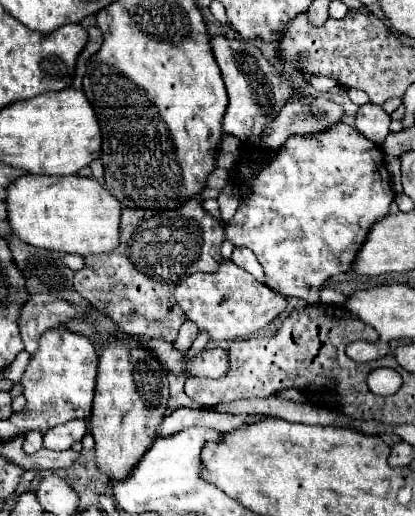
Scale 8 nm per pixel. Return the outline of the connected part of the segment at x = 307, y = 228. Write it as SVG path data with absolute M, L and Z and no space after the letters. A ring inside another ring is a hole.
M341 122L341 126L331 126L313 136L293 136L277 150L277 154L263 154L261 150L249 148L243 156L245 158L241 158L235 168L235 180L247 184L251 190L249 196L241 200L233 220L225 226L225 238L233 246L245 246L255 252L265 268L269 288L317 304L317 290L325 280L349 270L369 226L389 214L395 192L391 190L389 174L383 164L381 146Z

